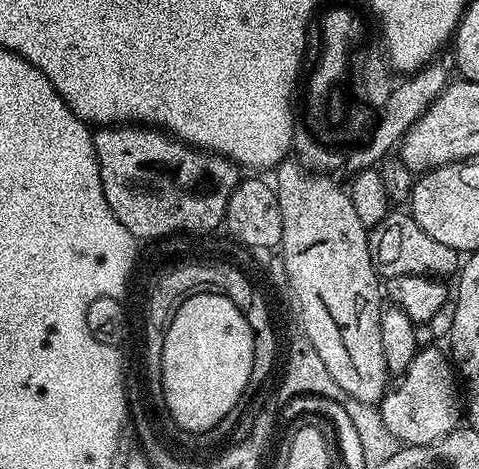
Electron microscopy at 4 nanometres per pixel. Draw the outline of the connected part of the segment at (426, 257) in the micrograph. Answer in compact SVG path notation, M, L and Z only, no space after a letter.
M391 210L383 220L377 222L367 233L369 254L380 277L404 276L417 274L432 278L454 277L461 267L461 254L453 246L437 242L417 226L414 218L403 210Z

